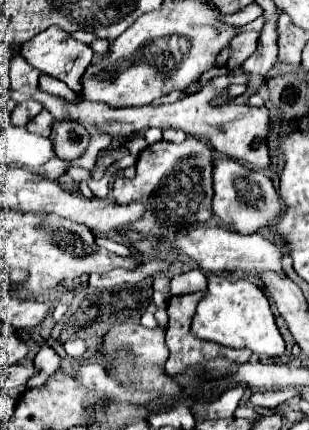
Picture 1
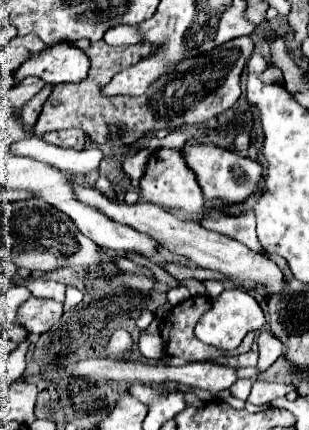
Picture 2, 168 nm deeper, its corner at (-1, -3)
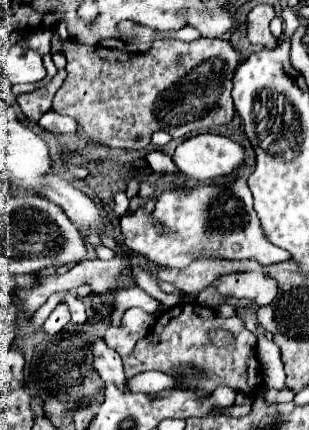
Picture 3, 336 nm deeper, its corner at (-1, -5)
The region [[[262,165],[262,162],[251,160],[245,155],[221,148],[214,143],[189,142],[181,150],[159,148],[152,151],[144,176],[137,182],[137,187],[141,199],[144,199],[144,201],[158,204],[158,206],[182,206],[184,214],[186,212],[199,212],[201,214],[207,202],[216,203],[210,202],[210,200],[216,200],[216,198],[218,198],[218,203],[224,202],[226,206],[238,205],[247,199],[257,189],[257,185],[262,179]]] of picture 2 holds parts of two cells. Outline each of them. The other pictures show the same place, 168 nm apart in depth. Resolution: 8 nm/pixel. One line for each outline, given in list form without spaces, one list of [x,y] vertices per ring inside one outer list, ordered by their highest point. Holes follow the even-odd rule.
[[[189,142],[181,148],[181,153],[188,169],[195,174],[196,181],[204,193],[204,199],[208,203],[216,203],[210,200],[218,198],[217,202],[224,202],[226,206],[238,205],[257,189],[262,179],[262,162],[251,160],[245,155],[221,148],[214,143]]]
[[[159,148],[152,151],[148,159],[144,176],[137,182],[141,199],[158,206],[182,206],[182,212],[199,212],[206,206],[202,188],[196,181],[195,174],[188,169],[181,150]]]

